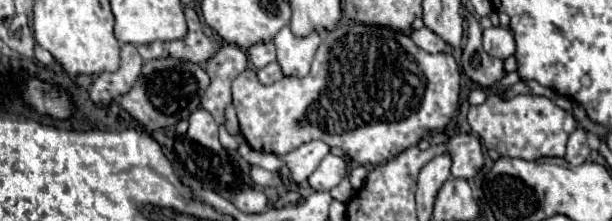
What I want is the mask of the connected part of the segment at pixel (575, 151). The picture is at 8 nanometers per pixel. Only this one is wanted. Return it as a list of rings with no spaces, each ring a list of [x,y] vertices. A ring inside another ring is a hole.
[[[576,129],[570,139],[568,139],[568,145],[566,145],[566,155],[564,159],[570,163],[570,165],[582,165],[590,155],[590,147],[586,143],[586,131],[584,129]]]

